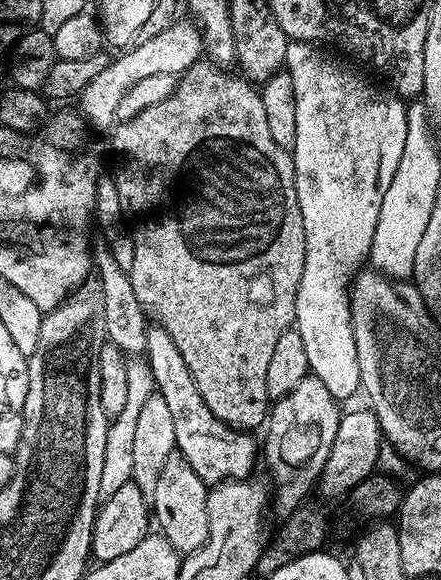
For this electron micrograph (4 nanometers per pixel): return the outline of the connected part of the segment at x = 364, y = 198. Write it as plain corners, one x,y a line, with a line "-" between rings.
291,41
284,65
295,89
295,143
291,154
305,230
303,277
299,277
293,322
299,337
303,337
310,372
327,385
334,399
344,401
361,387
359,353
355,353
355,333
349,324
349,288
354,274
362,270
364,263
361,262
369,259
383,197
387,197
387,189
391,189
403,149
411,142
411,122
405,112
406,100
400,95
384,86
368,83
357,71
336,67
321,51
324,50
320,46

